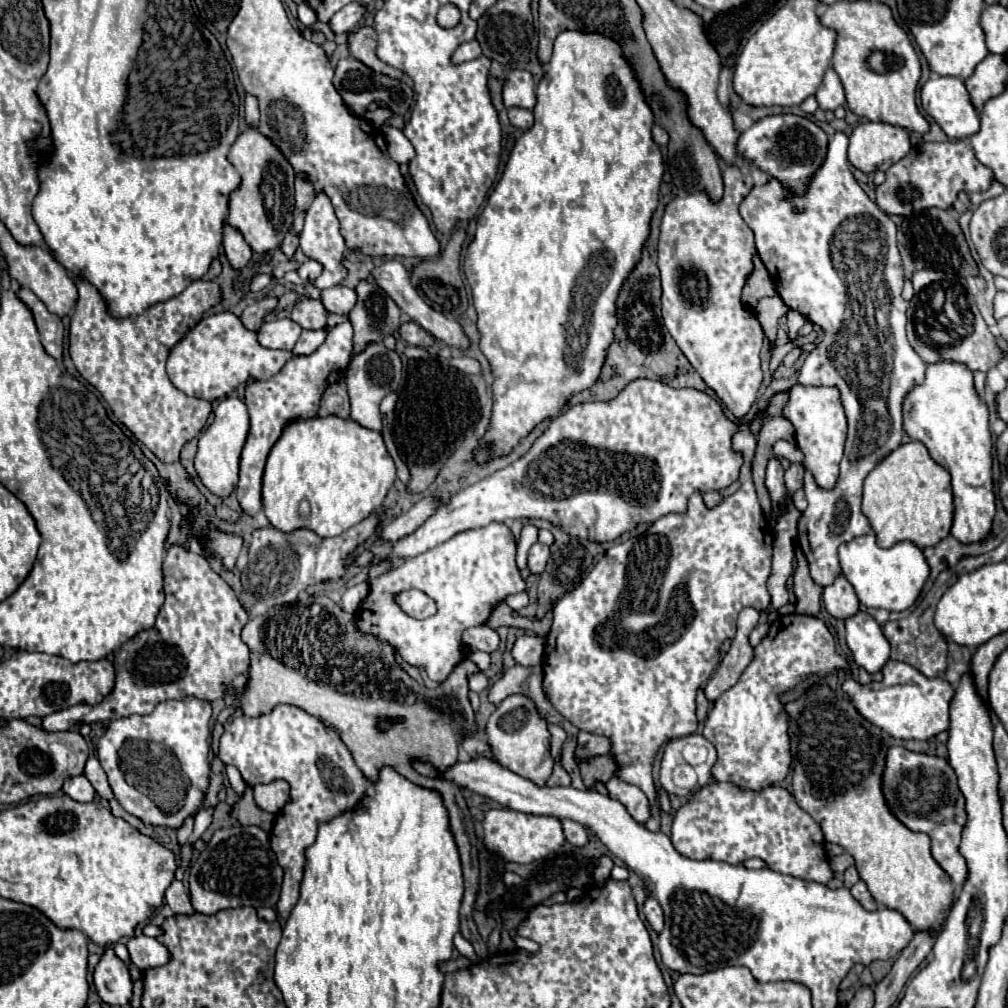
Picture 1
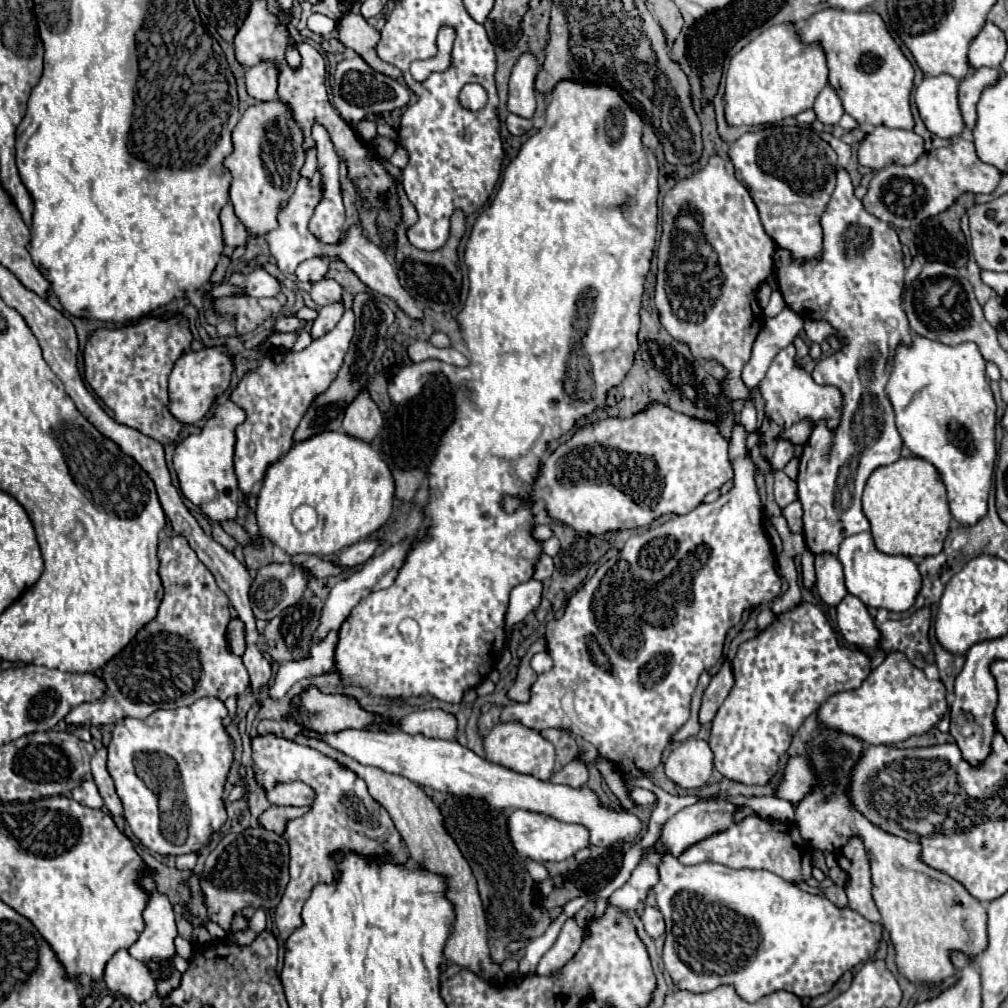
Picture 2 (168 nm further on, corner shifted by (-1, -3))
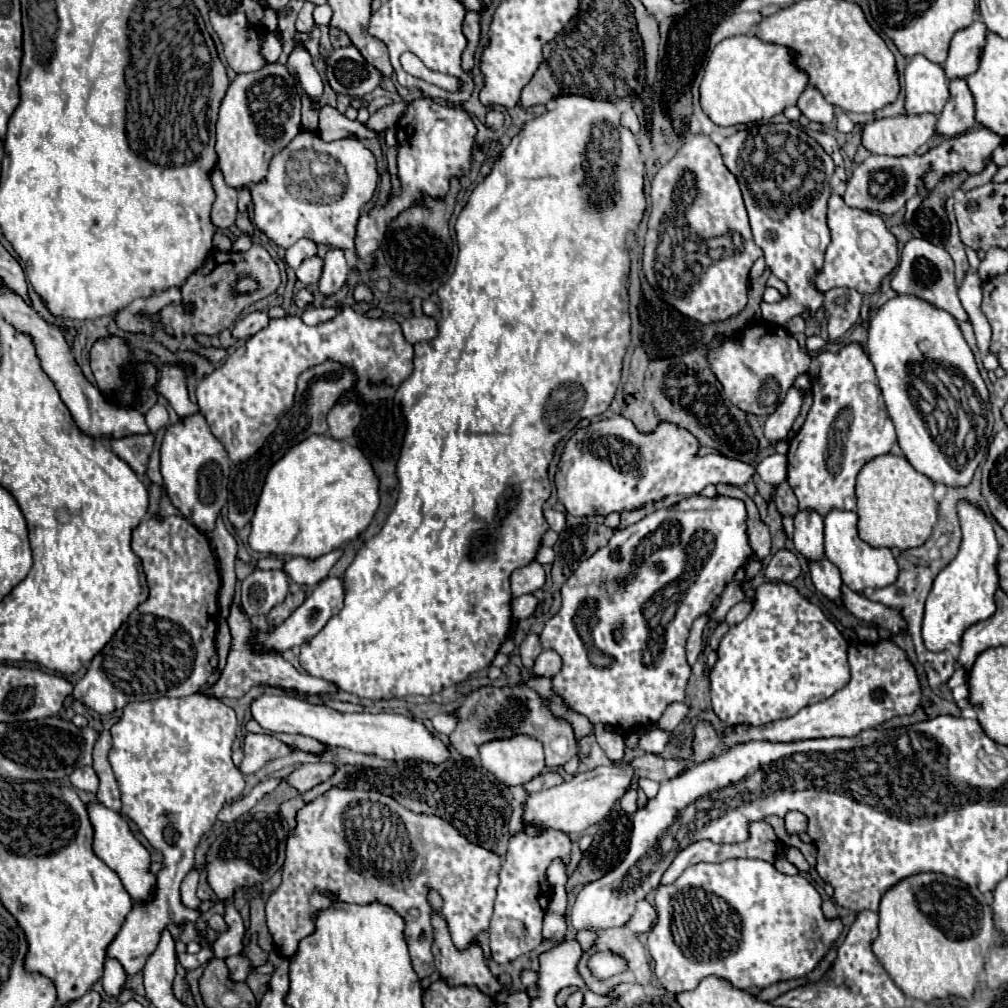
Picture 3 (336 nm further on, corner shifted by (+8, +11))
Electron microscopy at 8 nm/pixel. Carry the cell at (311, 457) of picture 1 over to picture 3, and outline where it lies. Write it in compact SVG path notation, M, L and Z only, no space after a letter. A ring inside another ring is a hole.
M309 435L271 465L251 519L249 545L265 555L319 557L363 533L377 507L379 479L363 451L331 435Z

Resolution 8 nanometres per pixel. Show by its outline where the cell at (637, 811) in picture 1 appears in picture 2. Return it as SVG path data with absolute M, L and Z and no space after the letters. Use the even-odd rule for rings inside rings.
M632 789L630 793L638 805L652 805L656 801L656 795L652 791L646 791L646 789Z

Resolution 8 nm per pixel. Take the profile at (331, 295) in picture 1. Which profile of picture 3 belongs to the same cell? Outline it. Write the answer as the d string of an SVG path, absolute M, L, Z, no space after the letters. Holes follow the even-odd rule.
M317 255L315 257L309 257L301 263L301 267L295 271L297 273L297 279L307 287L307 285L317 285L319 279L321 279L321 273L323 273L323 259L319 259Z

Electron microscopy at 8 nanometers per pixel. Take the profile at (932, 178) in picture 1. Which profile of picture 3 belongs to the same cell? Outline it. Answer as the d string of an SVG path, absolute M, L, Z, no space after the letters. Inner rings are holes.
M971 129L957 137L943 139L941 145L929 149L923 155L909 155L909 157L887 157L887 155L869 155L863 163L853 169L851 179L847 181L847 191L843 195L849 207L877 211L883 215L895 215L905 207L905 203L919 195L927 197L931 189L949 173L967 171L969 175L983 173L987 159L991 159L993 151L1001 145L1001 137L989 133L989 129Z

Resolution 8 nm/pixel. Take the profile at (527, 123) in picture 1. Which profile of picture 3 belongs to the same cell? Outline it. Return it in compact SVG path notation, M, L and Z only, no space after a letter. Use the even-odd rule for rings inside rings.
M491 109L489 113L487 113L487 127L489 129L495 129L495 131L499 131L499 129L503 129L503 121L505 121L505 115L501 113L501 111L497 111L497 109Z

